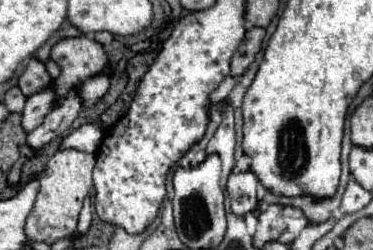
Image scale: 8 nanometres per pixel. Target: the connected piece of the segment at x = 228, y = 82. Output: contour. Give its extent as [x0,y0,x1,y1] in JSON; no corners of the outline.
[210,77,234,105]

